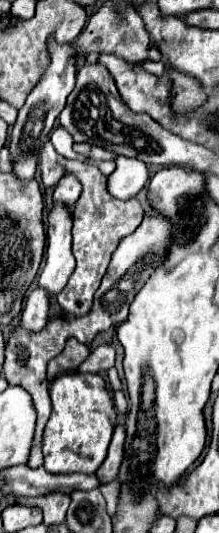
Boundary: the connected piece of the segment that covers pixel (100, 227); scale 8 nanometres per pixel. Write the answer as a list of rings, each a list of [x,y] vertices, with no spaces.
[[[46,141],[40,149],[40,173],[42,173],[42,185],[44,187],[56,187],[58,179],[64,175],[74,175],[82,183],[82,195],[73,211],[72,225],[72,252],[76,257],[76,269],[72,277],[68,279],[68,285],[56,295],[58,305],[74,315],[74,317],[84,317],[92,309],[92,297],[98,289],[98,283],[102,275],[106,273],[108,261],[122,237],[132,233],[140,221],[142,221],[142,207],[136,199],[132,201],[120,201],[112,197],[106,189],[108,177],[92,163],[82,163],[82,161],[68,161],[62,155],[58,155],[52,147],[50,141]]]

